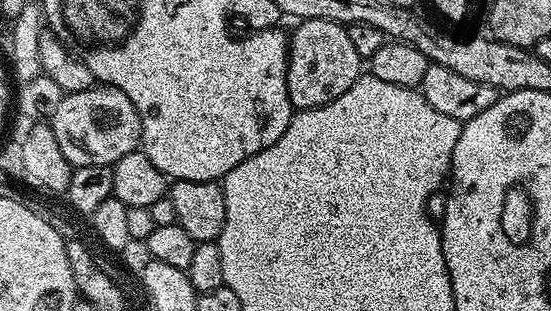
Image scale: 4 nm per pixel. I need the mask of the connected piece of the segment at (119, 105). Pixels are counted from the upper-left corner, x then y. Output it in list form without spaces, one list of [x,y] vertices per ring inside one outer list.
[[[94,85],[90,89],[64,94],[49,123],[55,131],[55,137],[59,139],[64,157],[73,168],[103,165],[111,167],[124,155],[136,152],[141,142],[141,117],[127,95],[113,86]]]

